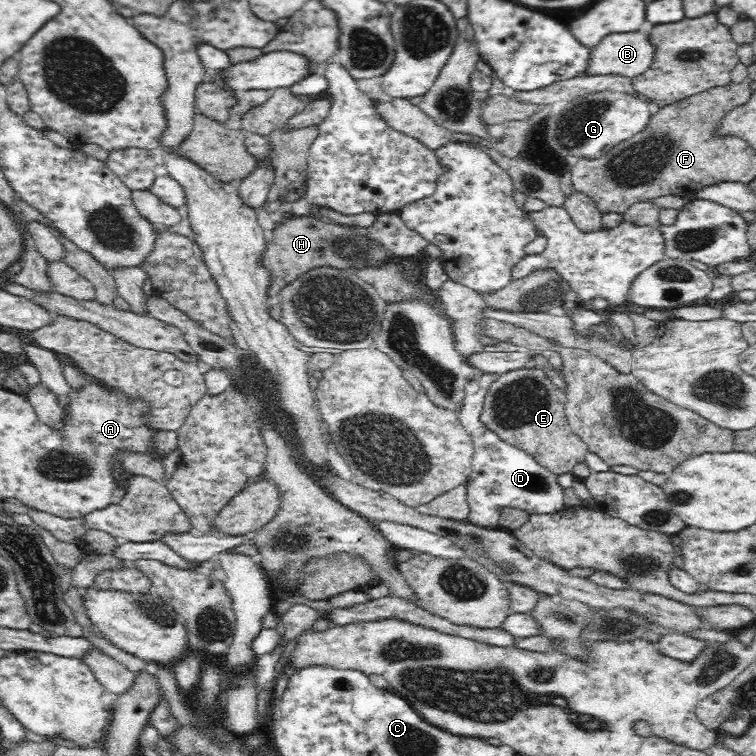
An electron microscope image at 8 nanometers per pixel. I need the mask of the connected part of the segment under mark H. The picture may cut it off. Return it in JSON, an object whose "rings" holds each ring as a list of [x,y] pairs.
{"rings":[[[287,216],[268,234],[267,248],[262,264],[270,273],[269,295],[278,296],[279,292],[291,281],[313,268],[363,269],[367,266],[384,268],[387,261],[395,260],[390,251],[376,243],[367,228],[345,228],[343,224],[330,220],[318,220],[315,217]]]}

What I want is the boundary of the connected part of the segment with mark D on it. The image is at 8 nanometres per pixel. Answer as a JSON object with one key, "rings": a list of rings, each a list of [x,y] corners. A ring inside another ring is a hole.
{"rings":[[[484,372],[470,378],[466,384],[462,408],[458,412],[459,421],[470,435],[474,448],[472,475],[465,485],[467,504],[469,505],[469,516],[466,520],[471,524],[489,528],[500,526],[501,509],[517,508],[530,515],[540,515],[553,514],[566,507],[565,494],[562,486],[558,485],[556,474],[542,467],[530,454],[503,442],[494,431],[490,431],[485,424],[482,424],[481,412],[485,403],[485,396],[490,385],[498,378],[496,375],[497,373]]]}

